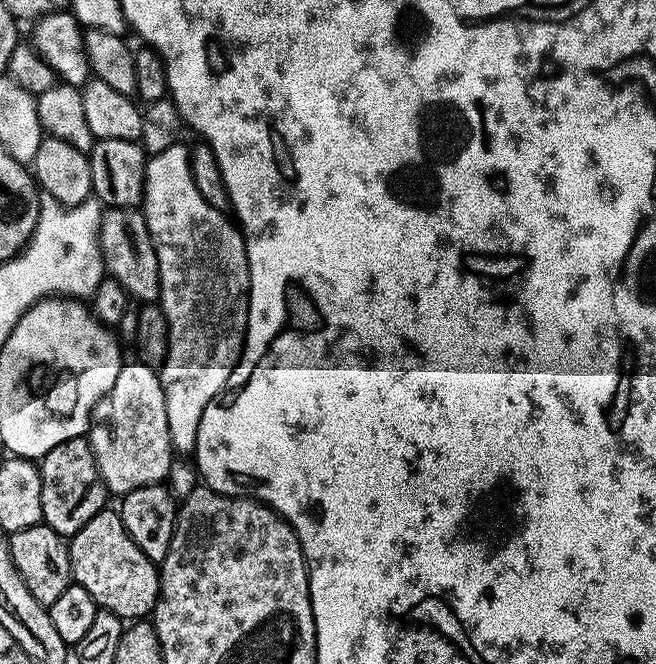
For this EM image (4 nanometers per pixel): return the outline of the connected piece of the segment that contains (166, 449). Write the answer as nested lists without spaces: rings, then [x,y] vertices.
[[[125,363],[106,397],[108,421],[91,425],[86,439],[92,445],[96,469],[109,493],[123,498],[130,490],[169,479],[174,461],[170,438],[170,422],[166,418],[166,394],[162,390],[160,373],[148,364]]]

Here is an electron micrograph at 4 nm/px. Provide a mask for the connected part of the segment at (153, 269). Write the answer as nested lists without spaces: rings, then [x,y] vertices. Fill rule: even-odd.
[[[108,208],[100,217],[100,253],[107,275],[126,289],[136,302],[156,302],[160,298],[158,256],[148,236],[143,211],[136,208]],[[132,232],[140,232],[132,236]]]

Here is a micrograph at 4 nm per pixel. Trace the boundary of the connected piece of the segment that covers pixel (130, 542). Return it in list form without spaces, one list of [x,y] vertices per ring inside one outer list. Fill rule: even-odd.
[[[106,506],[98,514],[94,514],[94,518],[90,518],[90,522],[86,522],[86,526],[78,530],[78,534],[71,536],[68,553],[73,581],[78,586],[85,587],[87,593],[103,611],[113,612],[125,621],[136,622],[147,617],[155,608],[156,600],[160,596],[160,569],[157,561],[146,558],[146,554],[142,554],[142,550],[134,546],[134,538],[130,538],[115,507]]]

